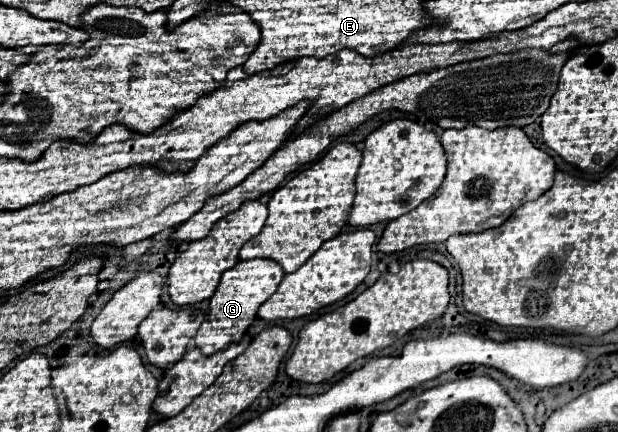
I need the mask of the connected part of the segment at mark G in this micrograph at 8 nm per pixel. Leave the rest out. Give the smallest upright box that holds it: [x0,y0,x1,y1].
[194,258,284,356]

